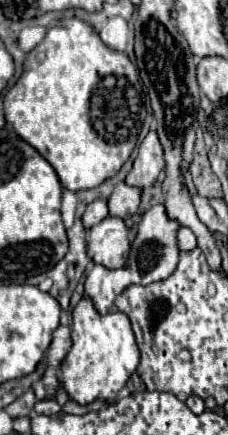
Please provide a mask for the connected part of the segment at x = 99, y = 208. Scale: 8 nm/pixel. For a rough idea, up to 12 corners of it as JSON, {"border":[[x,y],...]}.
{"border":[[96,199],[86,207],[82,223],[86,229],[108,215],[108,201]]}

